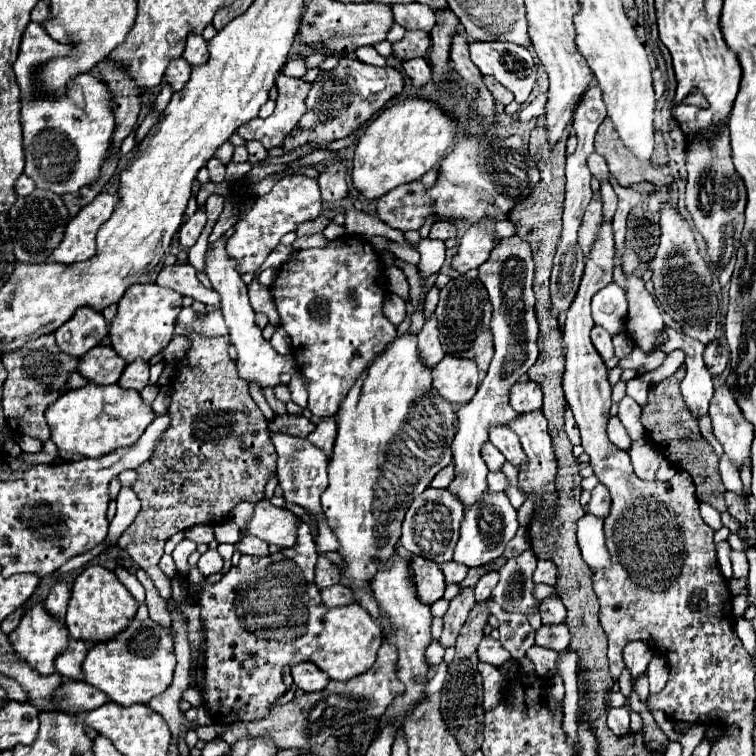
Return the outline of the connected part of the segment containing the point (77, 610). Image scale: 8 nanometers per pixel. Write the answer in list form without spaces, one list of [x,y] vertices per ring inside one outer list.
[[[88,566],[84,568],[72,586],[70,602],[68,602],[68,614],[66,614],[66,626],[72,638],[76,640],[92,640],[92,642],[104,642],[120,634],[128,622],[134,618],[138,610],[136,600],[132,594],[120,584],[114,572],[102,568],[102,566]]]

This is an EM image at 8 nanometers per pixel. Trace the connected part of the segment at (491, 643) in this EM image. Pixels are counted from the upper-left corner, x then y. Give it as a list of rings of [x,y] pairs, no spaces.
[[[486,636],[486,640],[482,640],[482,644],[480,644],[480,648],[478,648],[478,656],[480,656],[480,660],[484,660],[484,662],[488,662],[488,664],[492,664],[492,666],[502,666],[502,664],[506,664],[508,660],[512,660],[510,652],[504,650],[502,644],[500,644],[498,640],[490,638],[490,636]]]

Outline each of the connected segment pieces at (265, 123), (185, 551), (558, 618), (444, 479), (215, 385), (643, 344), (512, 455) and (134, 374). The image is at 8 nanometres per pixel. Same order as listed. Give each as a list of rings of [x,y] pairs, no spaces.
[[[278,74],[276,86],[278,100],[274,114],[264,120],[254,118],[238,128],[238,134],[244,140],[258,140],[264,144],[266,150],[282,146],[282,140],[292,132],[292,126],[296,126],[306,112],[304,98],[310,90],[310,84],[302,82],[300,78],[288,78],[284,74]]]
[[[182,540],[182,542],[174,548],[174,552],[172,552],[172,558],[174,558],[174,562],[176,562],[176,570],[178,570],[178,574],[180,574],[184,580],[188,580],[188,572],[190,572],[190,568],[188,568],[188,556],[196,551],[196,549],[196,543],[190,542],[190,540]]]
[[[548,598],[540,604],[542,624],[562,624],[566,620],[566,608],[560,598]]]
[[[450,464],[450,466],[442,468],[442,470],[434,476],[434,480],[432,480],[430,486],[434,486],[434,488],[448,488],[452,480],[454,480],[454,466]]]
[[[188,332],[186,338],[192,338],[192,346],[190,346],[190,350],[186,352],[182,364],[176,366],[176,376],[174,376],[174,380],[172,380],[172,396],[170,396],[170,406],[168,406],[170,428],[166,430],[166,436],[162,436],[162,440],[158,440],[158,448],[154,450],[154,456],[150,456],[150,460],[146,460],[146,464],[140,464],[140,466],[136,468],[138,480],[134,482],[134,492],[138,494],[138,498],[140,498],[140,502],[142,502],[142,510],[138,512],[136,520],[132,522],[132,526],[130,526],[130,528],[122,534],[122,538],[118,540],[118,546],[120,546],[124,552],[128,552],[130,558],[132,558],[142,570],[146,570],[146,572],[150,574],[150,578],[154,580],[154,584],[156,584],[156,588],[158,588],[158,594],[160,594],[164,600],[168,600],[170,594],[172,594],[172,590],[170,590],[172,580],[158,568],[158,562],[160,562],[160,558],[162,558],[166,540],[168,540],[170,536],[182,532],[182,530],[188,530],[188,528],[194,526],[194,524],[220,524],[220,522],[224,522],[224,520],[228,518],[230,510],[232,510],[236,504],[240,504],[240,502],[252,502],[252,504],[254,504],[254,502],[260,502],[260,500],[264,498],[266,482],[268,482],[268,478],[272,476],[272,472],[276,470],[276,452],[274,452],[274,444],[270,444],[270,432],[268,432],[268,426],[266,426],[266,418],[262,416],[262,412],[260,412],[260,408],[256,406],[256,402],[250,398],[246,380],[242,380],[242,378],[238,376],[238,370],[234,368],[234,362],[232,362],[230,356],[228,356],[228,338],[222,338],[222,336],[218,336],[218,338],[206,338],[206,336],[198,336],[196,332]]]
[[[628,276],[628,318],[626,330],[638,348],[644,352],[654,350],[654,334],[664,328],[662,314],[654,298],[646,292],[642,278]]]
[[[498,426],[498,428],[490,428],[490,436],[488,440],[506,456],[508,462],[512,462],[514,466],[520,466],[526,462],[526,454],[522,452],[520,440],[518,436],[510,430],[510,426]]]
[[[144,360],[130,362],[124,368],[122,378],[118,380],[118,386],[124,388],[124,390],[136,390],[136,392],[140,392],[148,384],[148,368],[150,368],[150,364],[144,362]]]

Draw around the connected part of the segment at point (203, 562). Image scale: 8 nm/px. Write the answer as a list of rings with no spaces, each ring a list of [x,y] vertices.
[[[208,550],[208,552],[204,552],[202,556],[200,556],[200,560],[198,560],[198,568],[200,568],[200,572],[204,574],[204,576],[210,576],[210,574],[216,574],[216,572],[220,572],[222,570],[222,556],[218,554],[218,550]]]

